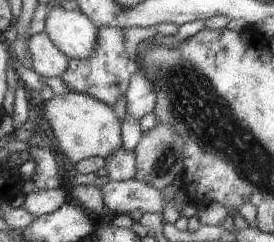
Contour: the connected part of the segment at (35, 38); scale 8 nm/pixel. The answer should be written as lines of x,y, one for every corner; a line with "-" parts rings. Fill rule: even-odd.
46,32
34,34
28,42
31,68
40,77
58,77
68,69
67,55
52,43

